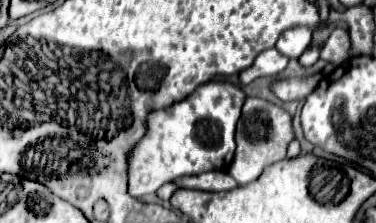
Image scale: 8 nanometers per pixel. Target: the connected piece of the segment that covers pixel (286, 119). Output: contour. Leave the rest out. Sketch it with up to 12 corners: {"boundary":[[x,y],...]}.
{"boundary":[[246,98],[230,174],[256,180],[286,158],[292,118],[262,98]]}

